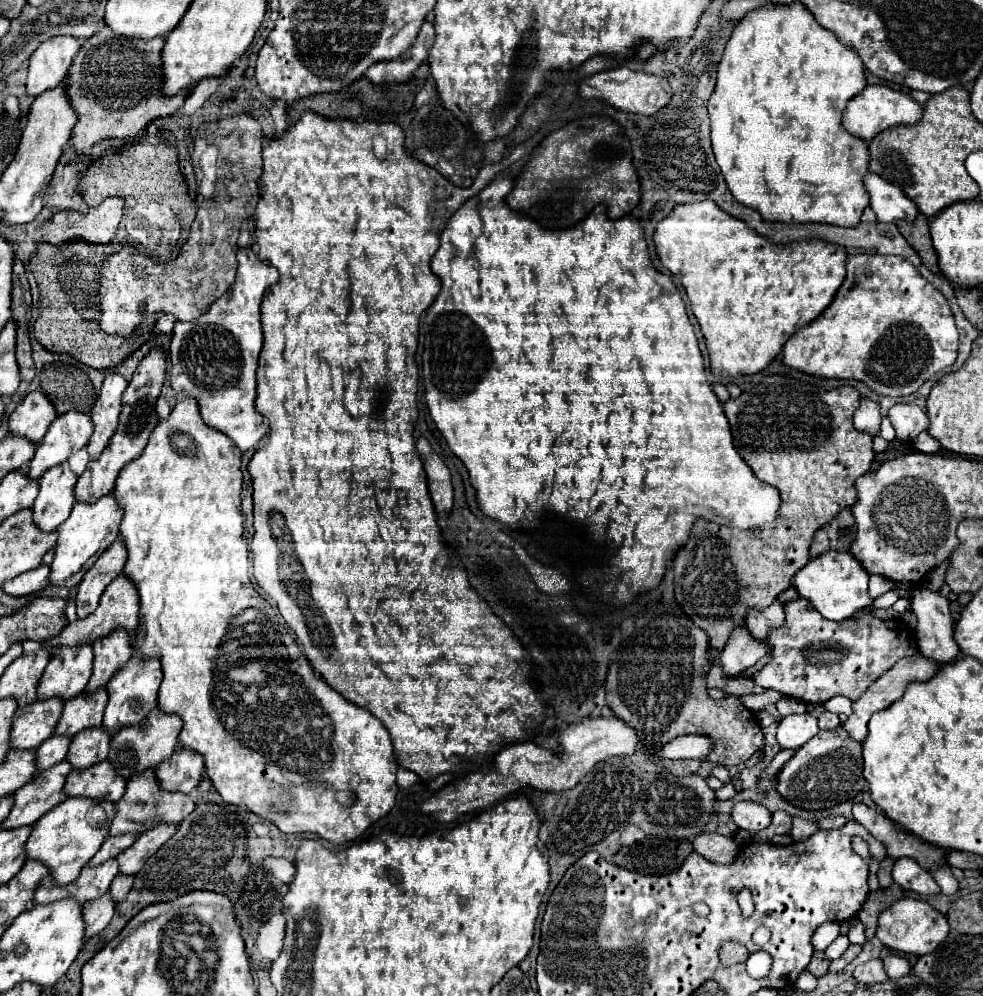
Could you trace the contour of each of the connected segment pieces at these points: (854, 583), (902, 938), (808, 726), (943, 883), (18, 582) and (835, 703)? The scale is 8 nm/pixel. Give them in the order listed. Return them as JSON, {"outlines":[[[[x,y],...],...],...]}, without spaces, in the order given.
{"outlines":[[[[831,550],[813,558],[795,574],[795,588],[797,592],[811,602],[815,610],[819,610],[829,620],[845,620],[851,618],[863,606],[871,606],[873,600],[867,594],[869,572],[863,570],[859,560],[851,552],[837,552]]],[[[901,898],[893,902],[889,908],[885,908],[879,916],[879,926],[877,926],[877,938],[887,948],[903,954],[917,954],[917,956],[933,952],[947,938],[947,934],[949,934],[947,916],[935,910],[931,904],[913,898]]],[[[807,712],[805,714],[791,714],[779,722],[777,742],[785,750],[797,750],[805,742],[809,742],[817,732],[819,732],[819,728],[817,728],[815,716],[811,716]]],[[[939,866],[931,872],[931,876],[935,878],[935,882],[941,886],[941,892],[943,894],[955,894],[959,884],[955,880],[955,876],[951,874],[951,866]]],[[[41,564],[39,568],[23,572],[17,578],[5,582],[3,592],[11,594],[11,596],[29,596],[29,594],[39,592],[39,590],[43,590],[43,588],[47,588],[51,584],[49,574],[51,574],[49,564]]],[[[835,696],[835,698],[827,700],[823,704],[823,708],[827,712],[833,712],[833,714],[847,714],[849,716],[851,714],[851,700],[845,698],[845,696]]]]}

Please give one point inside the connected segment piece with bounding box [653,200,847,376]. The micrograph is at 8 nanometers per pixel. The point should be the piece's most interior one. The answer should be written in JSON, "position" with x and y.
{"position":[749,295]}

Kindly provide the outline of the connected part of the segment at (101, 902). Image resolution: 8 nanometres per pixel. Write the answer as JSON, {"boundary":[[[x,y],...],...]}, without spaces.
{"boundary":[[[105,894],[101,898],[95,898],[91,902],[87,902],[83,906],[83,922],[85,922],[85,940],[89,936],[95,936],[99,934],[107,924],[109,920],[113,918],[113,900]]]}

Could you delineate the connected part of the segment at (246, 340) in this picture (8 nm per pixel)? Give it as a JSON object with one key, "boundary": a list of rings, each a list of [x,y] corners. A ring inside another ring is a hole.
{"boundary":[[[251,248],[237,252],[237,276],[229,296],[221,296],[205,314],[173,328],[167,362],[171,364],[171,388],[175,394],[197,400],[207,426],[229,436],[241,450],[255,446],[269,430],[269,422],[255,410],[255,372],[263,346],[261,300],[279,278],[277,270],[263,264]]]}

